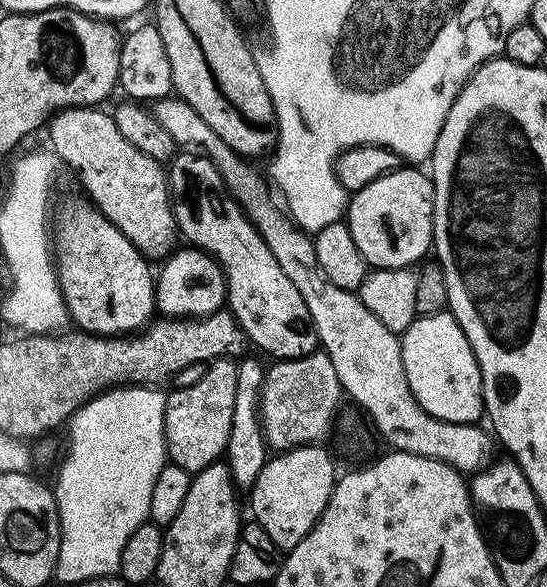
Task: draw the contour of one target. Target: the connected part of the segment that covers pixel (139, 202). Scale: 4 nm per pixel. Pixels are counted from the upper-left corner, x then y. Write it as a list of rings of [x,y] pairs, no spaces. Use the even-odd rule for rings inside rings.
[[[98,106],[88,108],[63,108],[51,115],[48,121],[50,128],[50,144],[53,155],[63,165],[67,164],[78,175],[82,188],[102,215],[116,225],[126,237],[132,241],[139,252],[147,258],[162,258],[175,247],[176,225],[174,208],[170,204],[170,191],[166,185],[166,168],[159,161],[148,158],[148,154],[140,154],[136,146],[132,146],[116,130],[116,122],[109,111],[101,112]]]

